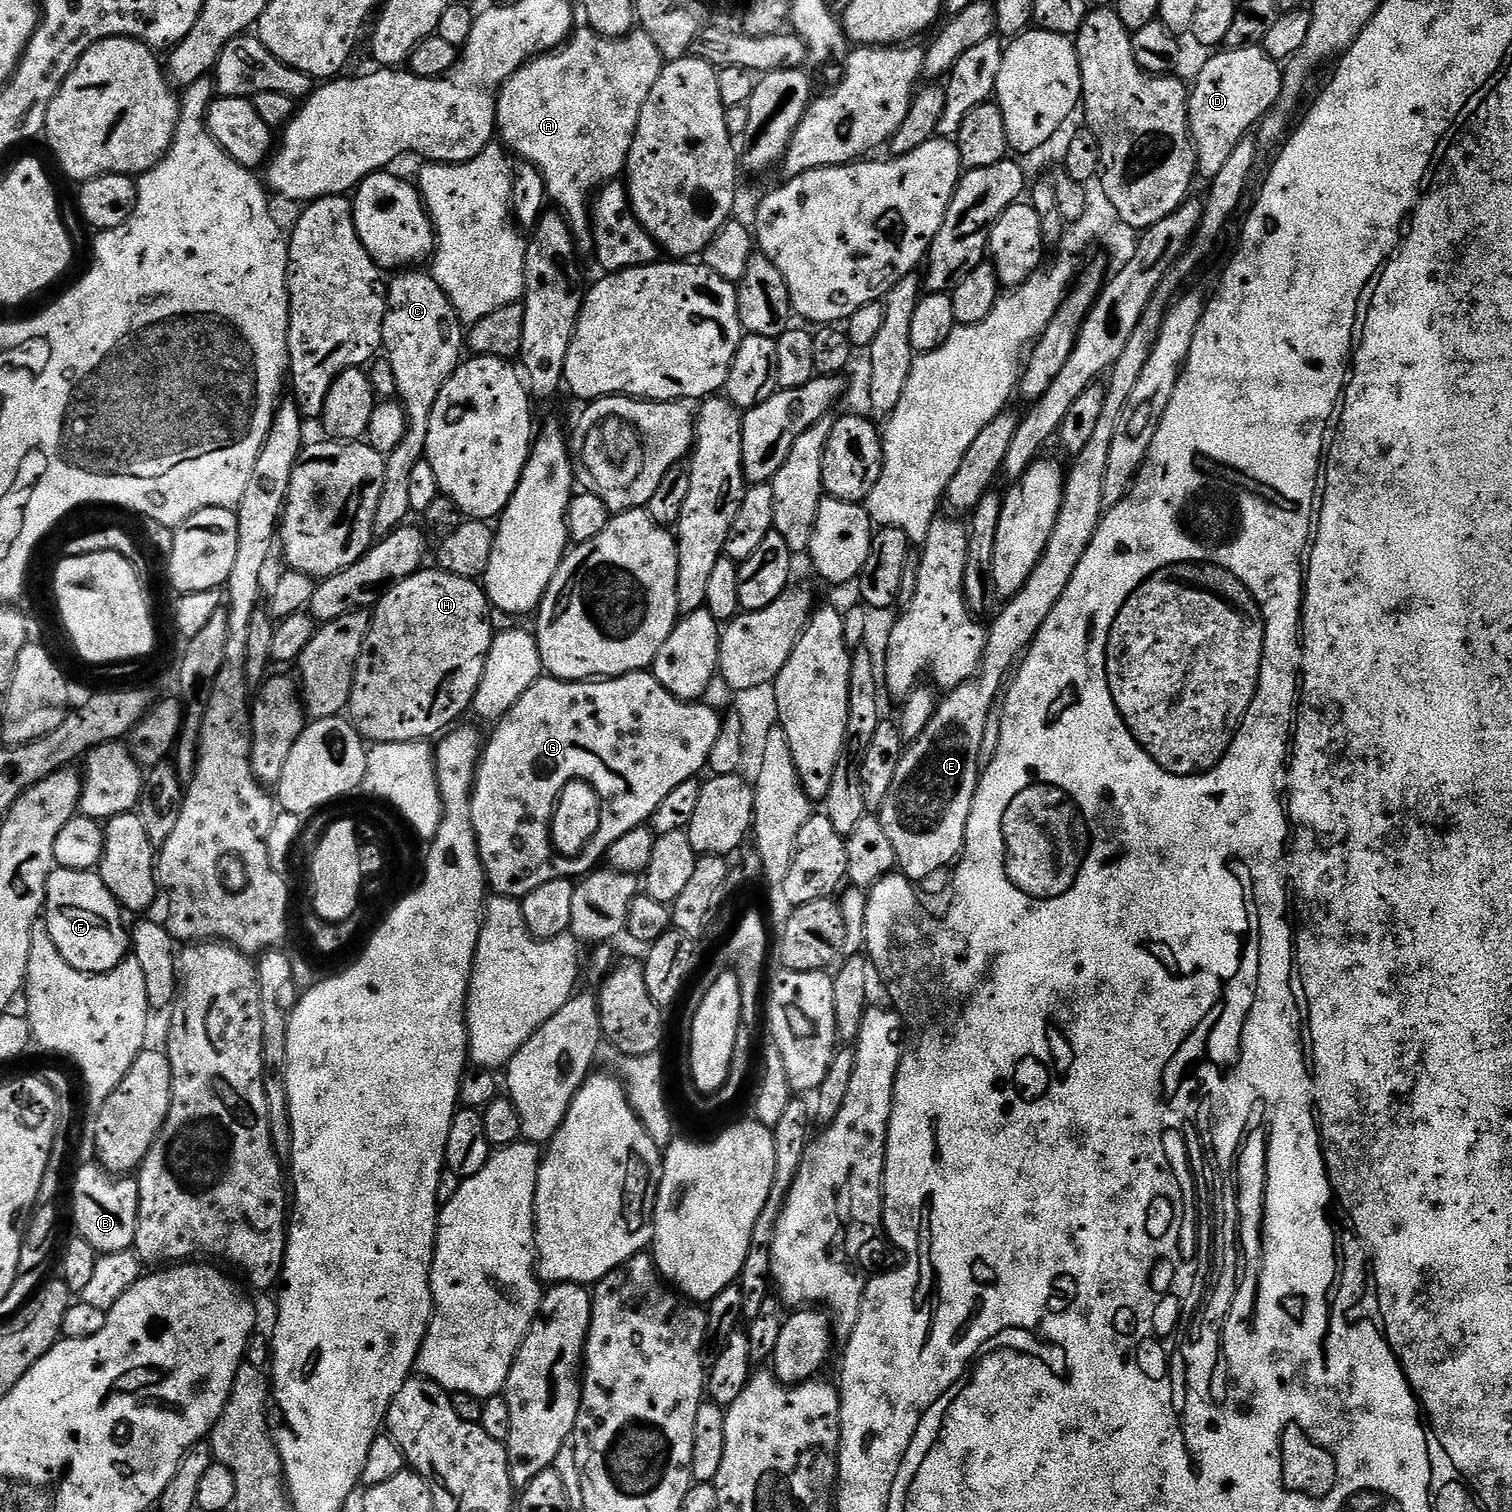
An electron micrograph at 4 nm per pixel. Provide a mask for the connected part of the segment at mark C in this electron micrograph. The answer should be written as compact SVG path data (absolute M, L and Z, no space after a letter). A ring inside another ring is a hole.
M400 270L388 284L388 313L382 326L383 351L398 381L396 396L404 407L408 419L406 434L392 452L387 453L384 465L386 478L378 510L374 514L373 533L377 537L389 536L397 528L405 527L407 516L413 515L410 506L410 473L426 456L426 434L430 430L430 414L442 386L456 373L462 363L460 348L466 344L466 328L450 298L443 293L431 271Z

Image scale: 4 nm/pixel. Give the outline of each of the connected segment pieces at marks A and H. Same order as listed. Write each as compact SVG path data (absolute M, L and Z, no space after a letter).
M587 26L577 27L566 43L543 56L533 56L504 83L496 98L496 130L505 149L513 157L530 162L546 182L548 199L570 226L581 253L593 251L590 205L594 193L605 187L628 166L632 139L642 114L642 106L658 82L665 60L643 30L626 36L600 36Z
M421 570L410 578L406 578L406 582L398 582L398 586L391 588L380 600L380 603L375 605L374 611L371 613L368 636L364 639L364 645L356 663L356 673L352 679L352 693L348 699L347 707L350 719L356 726L356 731L364 737L365 741L385 744L386 742L428 740L436 735L436 737L439 737L441 733L451 729L459 721L456 719L463 712L467 713L471 709L472 699L478 690L478 682L482 682L482 670L486 666L486 654L490 654L490 646L492 645L492 637L494 635L494 627L492 628L492 616L494 617L494 612L489 605L488 594L475 580L458 578L454 574L439 570L428 571Z

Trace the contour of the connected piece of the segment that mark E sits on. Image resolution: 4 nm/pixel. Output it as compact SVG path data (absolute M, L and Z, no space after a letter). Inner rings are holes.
M1245 138L1242 142L1238 142L1238 146L1234 146L1234 151L1230 153L1230 158L1222 166L1222 170L1218 170L1218 174L1207 185L1208 196L1203 197L1204 210L1198 230L1192 236L1192 240L1184 249L1183 254L1178 258L1178 262L1174 262L1174 266L1168 271L1166 278L1162 278L1158 290L1154 290L1138 326L1134 326L1134 334L1130 334L1130 342L1126 342L1126 350L1122 350L1122 358L1118 358L1118 362L1111 368L1110 375L1106 380L1102 415L1098 418L1098 426L1090 438L1090 443L1071 461L1072 470L1070 468L1067 471L1062 506L1058 510L1058 518L1054 522L1050 542L1046 542L1046 550L1042 554L1038 566L1034 566L1026 586L1022 586L1020 593L1011 597L1005 603L1008 605L997 614L992 628L990 624L987 629L988 641L984 651L984 662L980 665L979 672L965 684L960 684L955 690L949 691L945 695L948 697L945 700L943 697L937 703L936 713L930 718L926 730L922 730L920 737L911 741L905 747L904 757L898 762L898 771L894 773L894 782L890 785L890 794L886 794L886 802L882 802L878 819L882 830L886 832L886 837L890 838L899 871L913 882L922 881L928 874L934 873L934 870L948 868L964 851L966 822L970 818L972 799L976 793L976 785L980 782L982 771L978 766L978 750L981 749L982 732L986 727L986 718L990 712L991 704L995 702L997 696L1001 695L1002 689L1005 687L1006 678L1004 682L1004 675L1008 671L1008 675L1013 671L1014 665L1023 657L1028 645L1031 644L1038 634L1038 630L1046 622L1050 610L1054 610L1054 606L1058 606L1058 598L1062 598L1062 594L1066 594L1066 586L1070 586L1070 578L1074 578L1074 570L1078 570L1078 562L1082 562L1082 554L1086 554L1086 550L1098 530L1100 518L1106 511L1106 505L1102 498L1102 482L1106 482L1106 461L1110 458L1110 446L1114 446L1114 434L1124 420L1124 409L1128 407L1130 394L1134 394L1134 386L1138 386L1138 378L1142 378L1142 370L1146 368L1146 362L1150 360L1150 354L1158 342L1160 331L1164 325L1164 318L1168 315L1170 305L1177 299L1181 289L1185 287L1183 284L1195 274L1196 267L1211 254L1216 243L1223 238L1224 231L1227 230L1228 223L1232 220L1232 215L1235 214L1240 203L1244 200L1244 195L1248 192L1248 183L1251 182L1252 171L1256 168L1257 141L1253 140L1252 138Z

